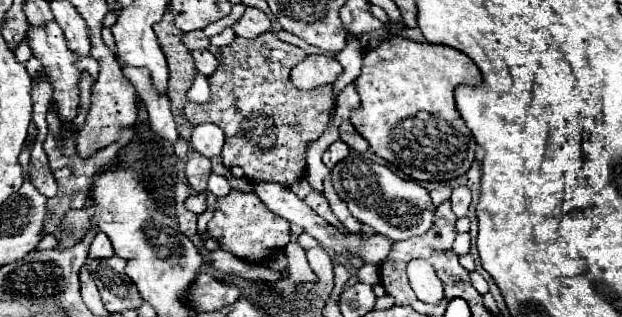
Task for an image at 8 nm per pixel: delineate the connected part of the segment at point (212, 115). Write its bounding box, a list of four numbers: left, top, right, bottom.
[184,32,332,186]

